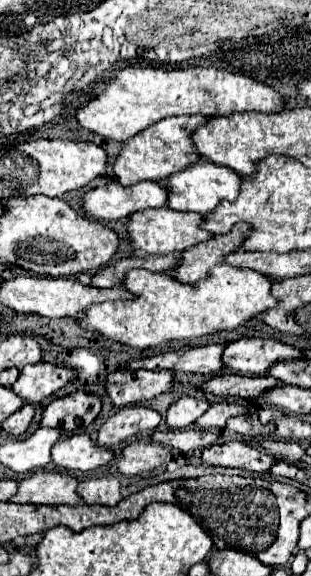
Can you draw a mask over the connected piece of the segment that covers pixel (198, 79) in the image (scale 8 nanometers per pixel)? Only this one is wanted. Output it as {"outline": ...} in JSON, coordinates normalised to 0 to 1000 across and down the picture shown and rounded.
{"outline":[[[405,115],[373,128],[367,139],[341,146],[341,153],[309,170],[244,191],[244,208],[283,229],[302,229],[328,240],[405,247],[405,240],[424,240],[450,226],[540,201],[740,201],[791,191],[900,194],[907,188],[913,177],[881,153],[823,142],[785,128],[746,128],[701,118],[534,122]]]}

